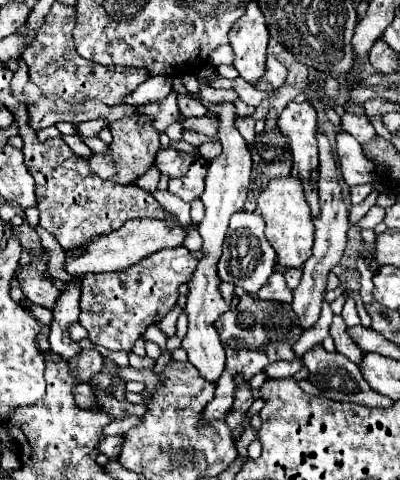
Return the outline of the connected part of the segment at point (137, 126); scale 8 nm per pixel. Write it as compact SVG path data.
M128 116L124 120L116 120L116 124L108 126L112 132L112 142L108 144L108 152L104 154L92 154L88 164L92 172L100 174L100 178L108 178L116 184L134 184L140 176L148 172L148 168L154 162L156 152L160 150L158 132L152 128L152 120L148 116Z

